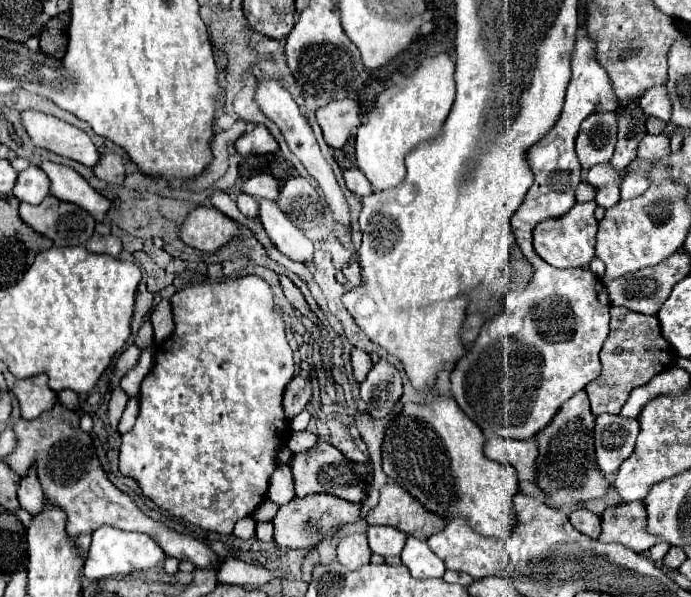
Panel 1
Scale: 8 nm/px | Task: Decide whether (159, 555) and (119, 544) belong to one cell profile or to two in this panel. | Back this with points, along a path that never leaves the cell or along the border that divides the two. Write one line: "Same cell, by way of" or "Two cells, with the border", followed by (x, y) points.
Same cell, by way of (138, 559)

